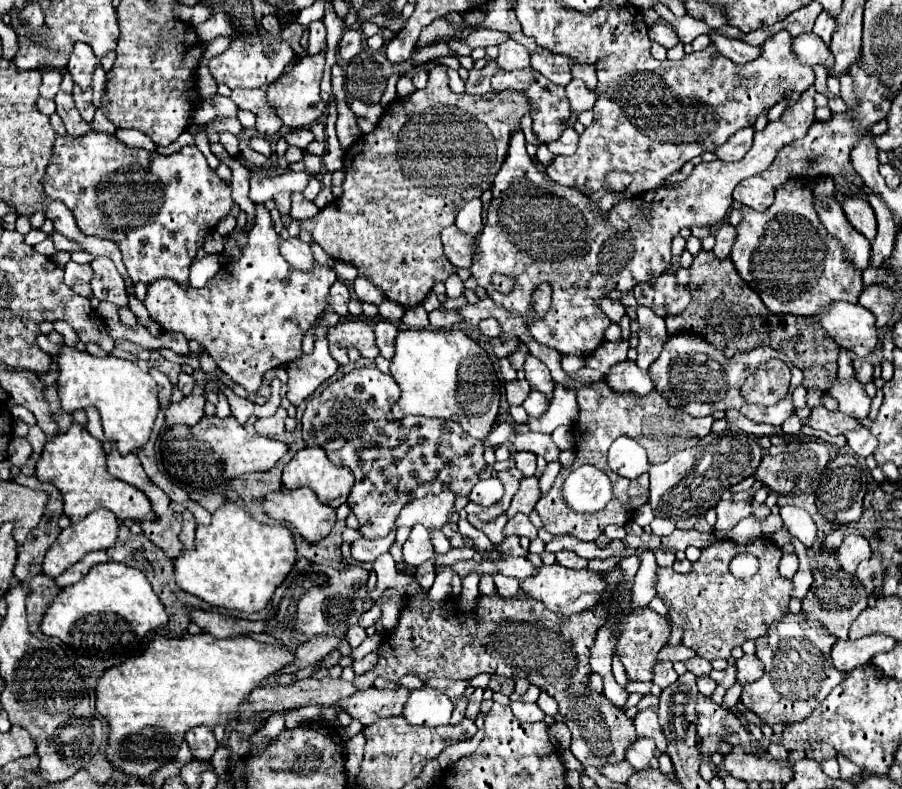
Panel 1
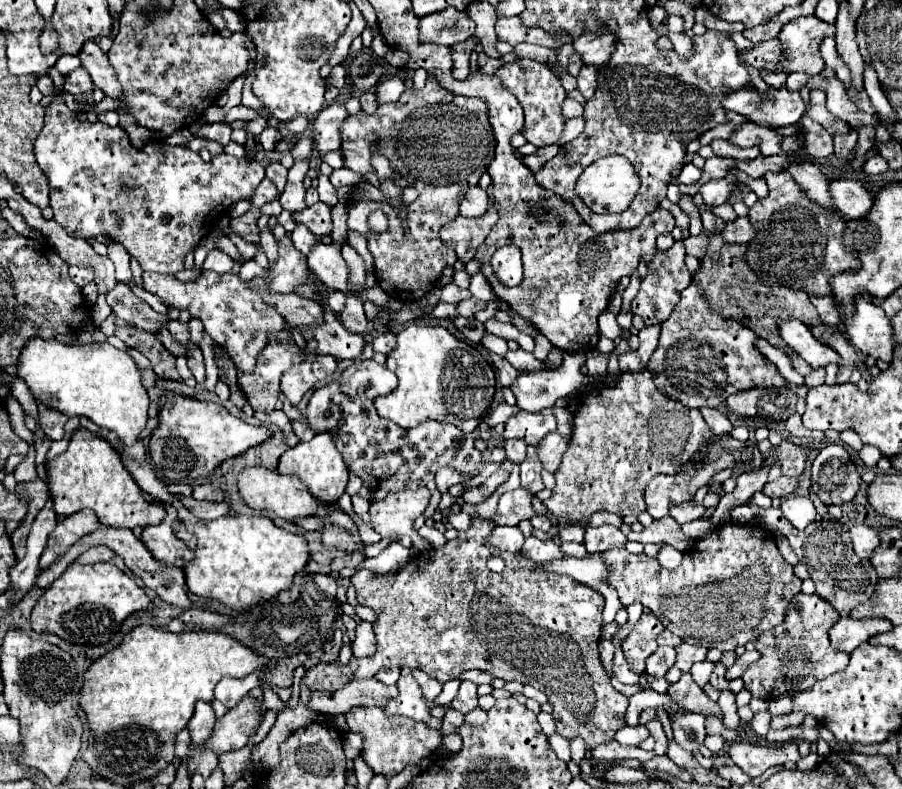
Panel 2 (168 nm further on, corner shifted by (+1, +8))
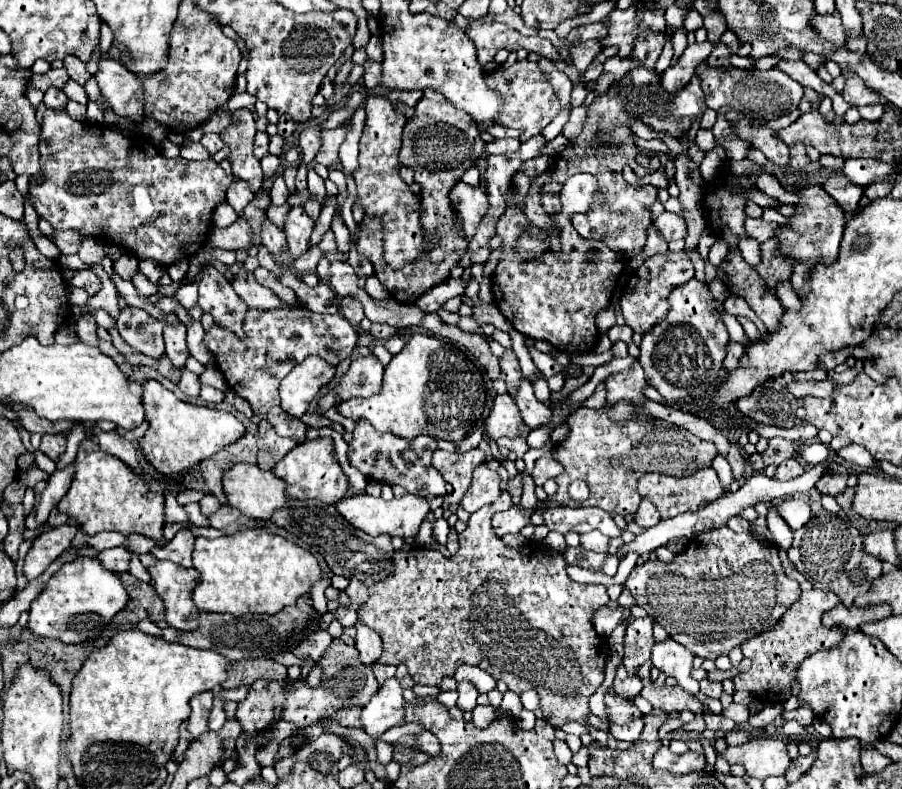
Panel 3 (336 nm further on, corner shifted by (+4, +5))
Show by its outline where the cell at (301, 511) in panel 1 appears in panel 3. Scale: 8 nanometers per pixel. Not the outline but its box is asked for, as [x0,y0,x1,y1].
[222,464,288,520]

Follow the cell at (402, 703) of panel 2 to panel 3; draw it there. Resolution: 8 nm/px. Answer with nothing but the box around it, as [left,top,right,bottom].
[360,678,404,738]

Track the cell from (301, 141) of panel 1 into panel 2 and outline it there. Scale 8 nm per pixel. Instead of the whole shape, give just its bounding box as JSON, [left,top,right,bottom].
[259,127,279,151]

